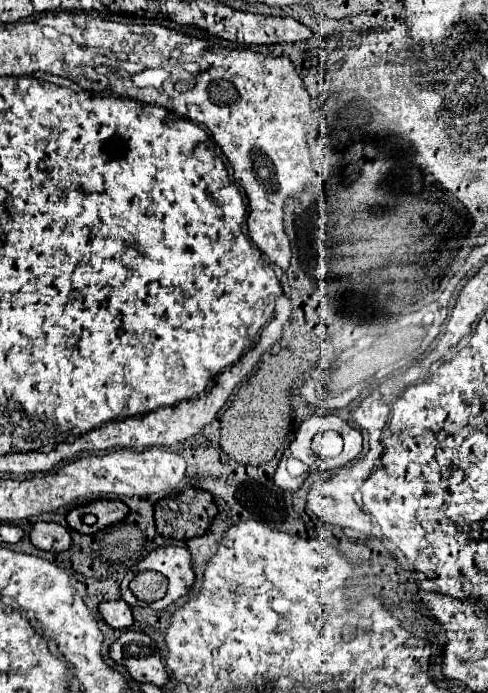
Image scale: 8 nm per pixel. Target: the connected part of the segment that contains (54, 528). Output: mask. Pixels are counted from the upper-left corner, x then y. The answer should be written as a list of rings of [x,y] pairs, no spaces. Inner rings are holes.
[[[36,523],[30,533],[30,541],[34,543],[34,547],[42,551],[56,551],[56,553],[66,551],[72,545],[70,531],[58,523]]]

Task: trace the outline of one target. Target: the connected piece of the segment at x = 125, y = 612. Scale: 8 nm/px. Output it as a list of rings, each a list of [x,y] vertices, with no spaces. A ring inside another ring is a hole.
[[[118,599],[118,601],[104,601],[100,603],[100,613],[102,617],[110,623],[110,627],[114,629],[128,629],[132,623],[134,623],[134,615],[132,615],[132,609],[130,605],[124,601],[124,599]]]

